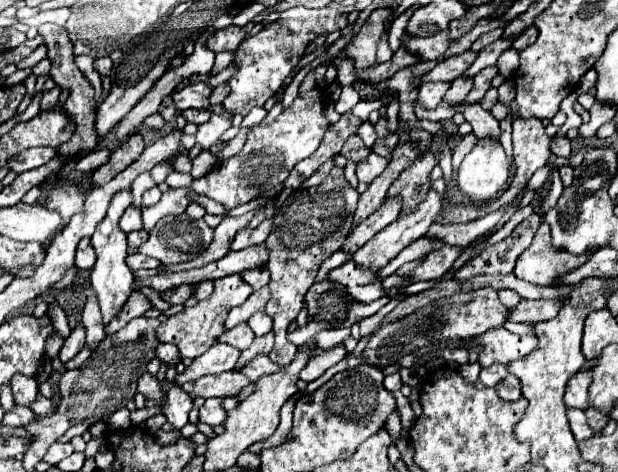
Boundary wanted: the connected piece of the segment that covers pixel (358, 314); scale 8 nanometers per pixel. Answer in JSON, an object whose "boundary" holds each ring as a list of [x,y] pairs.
{"boundary":[[[379,298],[377,302],[371,302],[371,304],[361,304],[361,302],[353,302],[351,304],[351,308],[349,308],[349,314],[347,314],[347,320],[343,322],[343,326],[353,326],[355,322],[359,322],[359,320],[363,320],[363,318],[367,318],[367,316],[371,316],[371,314],[375,314],[381,306],[385,306],[389,302],[389,298]]]}

